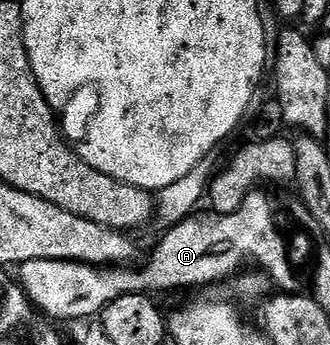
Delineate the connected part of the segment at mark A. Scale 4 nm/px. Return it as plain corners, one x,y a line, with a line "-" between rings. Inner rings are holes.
260,188
252,190
234,212
197,212
177,226
167,227
141,270
128,270
132,268
123,265
91,266
66,260
30,260
20,263
18,281
24,287
29,303
39,313
41,310
60,322
95,319
107,306
114,304
118,296
156,292
152,290
184,290
187,286
208,286
211,282
232,280
247,267
244,266
247,262
252,261
260,265
257,267
275,285
277,282
281,286
281,291
295,291
296,274
288,259
288,246
284,243
283,232
276,227
278,210
272,207
264,192

